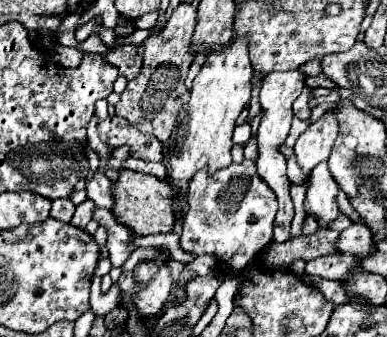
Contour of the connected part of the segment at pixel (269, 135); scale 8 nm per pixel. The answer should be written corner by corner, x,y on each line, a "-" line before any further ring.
291,69
291,71
267,73
265,79
263,79
263,85
261,85
261,93
259,93
261,107
263,107
265,115
263,115
259,131
257,131
257,139
259,139
257,173
273,189
273,193
277,195
277,201
279,201
279,209
277,209
277,215
275,215
273,229
273,241
277,243
283,243
291,238
291,221
293,221
293,201
289,197
289,179
287,179
287,173
285,173
287,159
279,151
279,145
283,145
285,139
287,139
291,119
293,119
291,105
301,95
303,87
305,87
305,73
301,69

